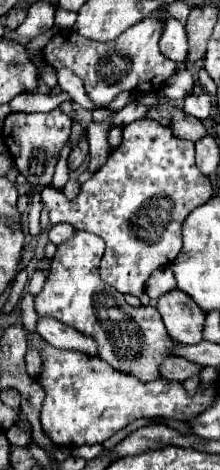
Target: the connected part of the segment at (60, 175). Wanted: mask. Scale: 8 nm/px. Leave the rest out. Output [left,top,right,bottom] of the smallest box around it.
[51,139,72,191]

